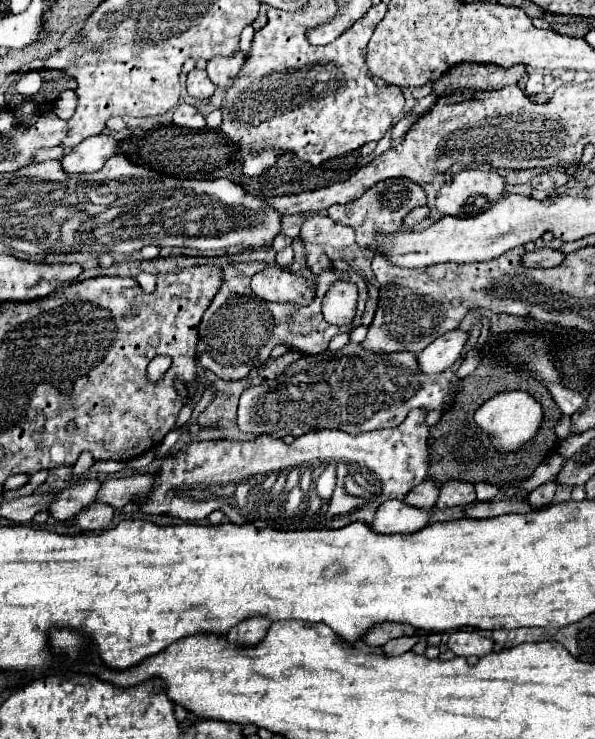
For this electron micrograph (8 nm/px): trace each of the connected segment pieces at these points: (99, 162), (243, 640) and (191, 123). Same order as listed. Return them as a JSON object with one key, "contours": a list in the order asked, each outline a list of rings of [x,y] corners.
{"contours":[[[[95,135],[81,141],[73,147],[63,159],[61,167],[69,175],[77,173],[95,173],[99,171],[109,157],[117,153],[117,141],[109,135]]],[[[253,617],[253,621],[241,621],[241,625],[235,625],[233,631],[227,633],[227,639],[239,645],[255,645],[265,637],[269,625],[271,621],[261,621],[261,617]]],[[[179,105],[173,113],[173,123],[185,129],[205,129],[205,117],[193,105]]]]}

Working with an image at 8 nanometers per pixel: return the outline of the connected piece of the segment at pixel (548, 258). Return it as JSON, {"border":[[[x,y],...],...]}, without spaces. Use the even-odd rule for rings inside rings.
{"border":[[[537,247],[535,251],[523,253],[523,265],[531,265],[531,267],[555,267],[563,259],[565,259],[563,253],[549,247]]]}

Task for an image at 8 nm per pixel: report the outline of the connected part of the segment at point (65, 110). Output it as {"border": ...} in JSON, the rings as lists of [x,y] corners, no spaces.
{"border":[[[65,91],[59,99],[57,99],[57,103],[55,103],[55,115],[57,117],[61,117],[61,119],[71,119],[73,117],[73,113],[75,113],[75,93],[73,91]]]}

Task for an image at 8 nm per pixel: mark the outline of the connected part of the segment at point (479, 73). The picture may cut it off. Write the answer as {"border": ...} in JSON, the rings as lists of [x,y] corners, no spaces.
{"border":[[[461,63],[445,71],[441,79],[433,83],[433,91],[439,97],[451,91],[459,91],[459,89],[489,91],[489,89],[501,89],[505,85],[519,85],[525,91],[525,83],[527,83],[527,71],[523,65],[503,69],[499,65]]]}

